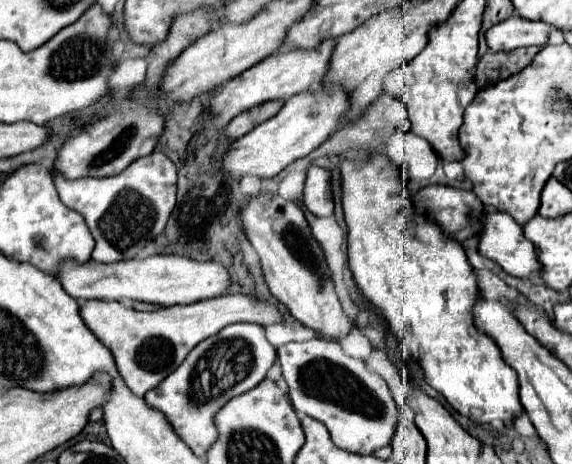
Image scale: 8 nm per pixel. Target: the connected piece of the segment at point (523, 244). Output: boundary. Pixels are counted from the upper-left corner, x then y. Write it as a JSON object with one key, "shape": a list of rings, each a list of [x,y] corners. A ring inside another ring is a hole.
{"shape":[[[485,210],[485,216],[481,216],[481,224],[483,224],[483,230],[479,234],[479,254],[481,256],[497,262],[511,276],[539,278],[541,264],[537,262],[537,252],[535,252],[531,240],[525,238],[523,228],[509,214]]]}

